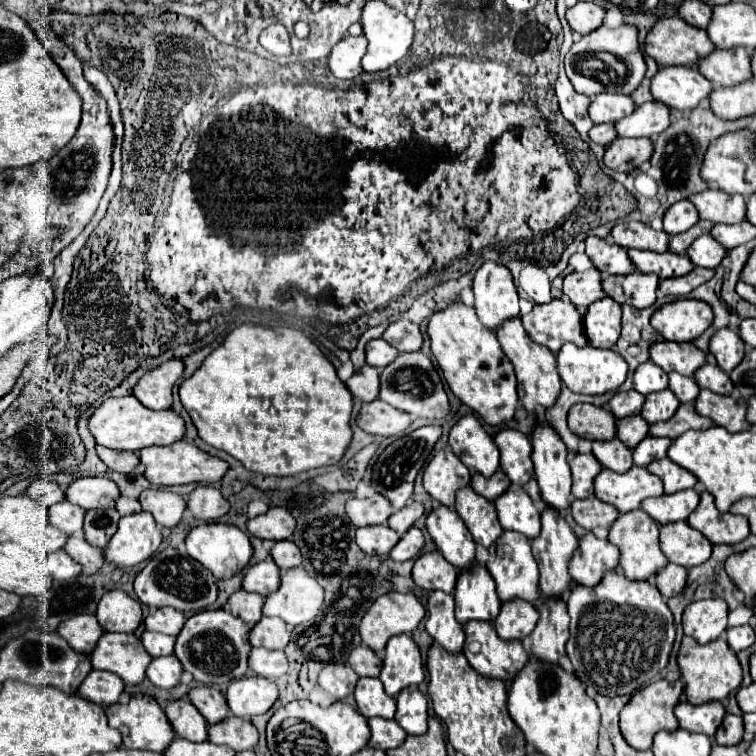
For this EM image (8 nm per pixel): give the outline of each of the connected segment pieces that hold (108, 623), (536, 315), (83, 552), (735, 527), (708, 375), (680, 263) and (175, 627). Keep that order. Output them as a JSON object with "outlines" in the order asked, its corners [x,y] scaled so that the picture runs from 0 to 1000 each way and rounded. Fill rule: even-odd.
{"outlines":[[[[152,779],[136,787],[128,803],[128,819],[139,835],[176,837],[187,824],[187,798],[165,782]]],[[[731,396],[721,403],[708,403],[702,414],[689,419],[692,433],[705,454],[721,456],[729,467],[739,467],[745,454],[776,456],[771,419],[753,396]]],[[[91,710],[91,718],[86,721],[86,729],[102,742],[107,745],[118,758],[110,758],[110,761],[126,761],[134,755],[136,750],[136,731],[118,721],[112,713],[102,713],[102,710]]],[[[935,649],[927,652],[927,663],[922,676],[911,681],[909,692],[927,702],[943,721],[956,718],[956,721],[972,721],[983,716],[991,708],[991,692],[980,681],[954,681],[943,665],[943,655]]],[[[940,480],[927,485],[927,491],[922,491],[919,504],[927,515],[938,515],[951,522],[964,522],[970,517],[970,507],[964,496],[959,496],[948,483],[940,483]]],[[[832,329],[829,332],[835,345],[840,348],[843,358],[848,361],[866,361],[874,369],[880,366],[901,366],[917,358],[917,348],[909,343],[909,337],[896,335],[864,335],[864,332],[848,332],[848,329]]],[[[229,803],[202,806],[192,816],[194,835],[208,835],[208,837],[218,837],[218,840],[237,840],[242,827],[245,827],[245,813]]]]}

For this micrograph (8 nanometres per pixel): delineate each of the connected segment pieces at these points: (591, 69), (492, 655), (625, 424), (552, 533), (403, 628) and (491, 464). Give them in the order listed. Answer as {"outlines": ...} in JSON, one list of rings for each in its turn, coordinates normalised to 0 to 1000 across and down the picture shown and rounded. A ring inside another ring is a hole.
{"outlines":[[[[795,33],[784,44],[769,49],[763,57],[758,57],[755,67],[747,73],[747,94],[753,107],[758,110],[763,123],[771,126],[792,126],[792,123],[824,123],[835,126],[851,107],[856,86],[851,78],[851,70],[845,65],[845,41],[840,33],[821,33],[816,38],[806,38]],[[784,70],[808,70],[813,75],[813,89],[806,89],[795,78],[790,78]]],[[[649,824],[615,827],[612,866],[631,890],[668,903],[679,901],[689,882],[694,882],[700,874],[692,853],[668,851],[665,845],[660,845]]],[[[837,549],[832,554],[816,557],[816,578],[835,594],[840,594],[858,575],[858,562],[848,549]]],[[[721,671],[718,681],[716,681],[716,708],[710,713],[702,716],[705,724],[705,737],[713,747],[713,779],[721,790],[729,792],[745,792],[747,782],[755,779],[758,774],[758,763],[753,761],[753,742],[761,731],[761,726],[766,724],[766,713],[761,710],[761,705],[755,702],[755,697],[750,694],[750,689],[737,681],[737,676],[731,676],[729,671]]],[[[546,784],[504,787],[475,827],[478,845],[496,864],[507,864],[512,848],[528,837],[544,837],[562,816],[562,803]]],[[[615,549],[594,573],[594,591],[612,615],[649,631],[660,620],[660,594],[628,549]]]]}

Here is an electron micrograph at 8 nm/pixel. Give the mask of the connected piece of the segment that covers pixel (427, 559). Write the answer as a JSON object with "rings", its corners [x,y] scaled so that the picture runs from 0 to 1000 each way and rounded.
{"rings":[[[578,729],[562,731],[549,742],[546,769],[562,782],[586,782],[599,784],[604,771],[604,753],[594,750],[589,737]]]}

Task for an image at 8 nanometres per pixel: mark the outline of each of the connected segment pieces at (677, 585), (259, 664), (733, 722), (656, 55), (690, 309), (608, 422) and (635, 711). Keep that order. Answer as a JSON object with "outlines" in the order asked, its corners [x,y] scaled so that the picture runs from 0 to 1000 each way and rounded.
{"outlines":[[[[885,745],[880,755],[872,755],[866,763],[866,774],[880,792],[898,787],[906,776],[906,769],[909,769],[909,753],[890,745]]],[[[335,858],[329,866],[329,882],[353,898],[366,898],[372,896],[380,882],[380,866],[374,861],[356,861],[356,858]]],[[[962,946],[946,970],[951,985],[978,985],[983,978],[983,951],[975,946]]],[[[877,22],[858,41],[853,52],[853,70],[872,86],[906,86],[922,89],[925,78],[940,73],[946,60],[935,41],[911,36],[903,25]]],[[[898,396],[877,403],[861,419],[864,435],[869,435],[882,451],[919,451],[943,427],[943,411],[933,398]]],[[[779,533],[758,536],[753,544],[753,567],[776,583],[806,583],[813,578],[813,552]]],[[[874,898],[874,901],[866,901],[866,903],[856,906],[853,911],[848,911],[845,917],[837,919],[837,925],[821,940],[821,970],[827,972],[827,980],[835,983],[835,988],[843,988],[845,993],[853,993],[853,991],[861,988],[869,967],[874,967],[874,964],[896,967],[898,964],[898,954],[890,946],[890,938],[903,922],[903,909],[906,909],[903,901]]]]}

